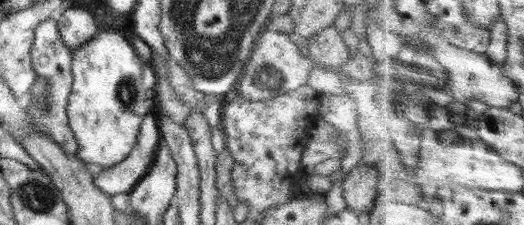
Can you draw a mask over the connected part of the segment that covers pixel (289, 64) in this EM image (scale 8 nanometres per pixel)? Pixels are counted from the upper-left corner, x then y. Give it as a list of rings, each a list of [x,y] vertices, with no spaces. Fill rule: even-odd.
[[[263,29],[251,50],[244,72],[234,88],[247,99],[264,101],[299,89],[308,81],[314,65],[315,63],[306,54],[301,54],[301,48],[291,41],[287,34]]]

